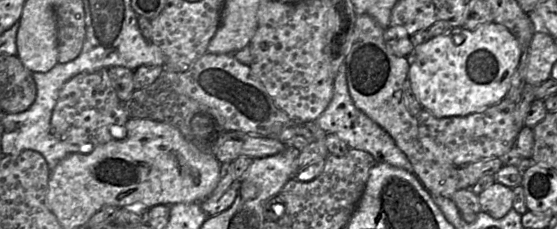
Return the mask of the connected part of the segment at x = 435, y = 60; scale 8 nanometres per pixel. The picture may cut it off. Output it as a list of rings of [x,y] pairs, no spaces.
[[[495,22],[473,30],[451,28],[414,49],[408,80],[422,107],[437,118],[467,116],[500,102],[509,90],[521,57],[515,35]]]

